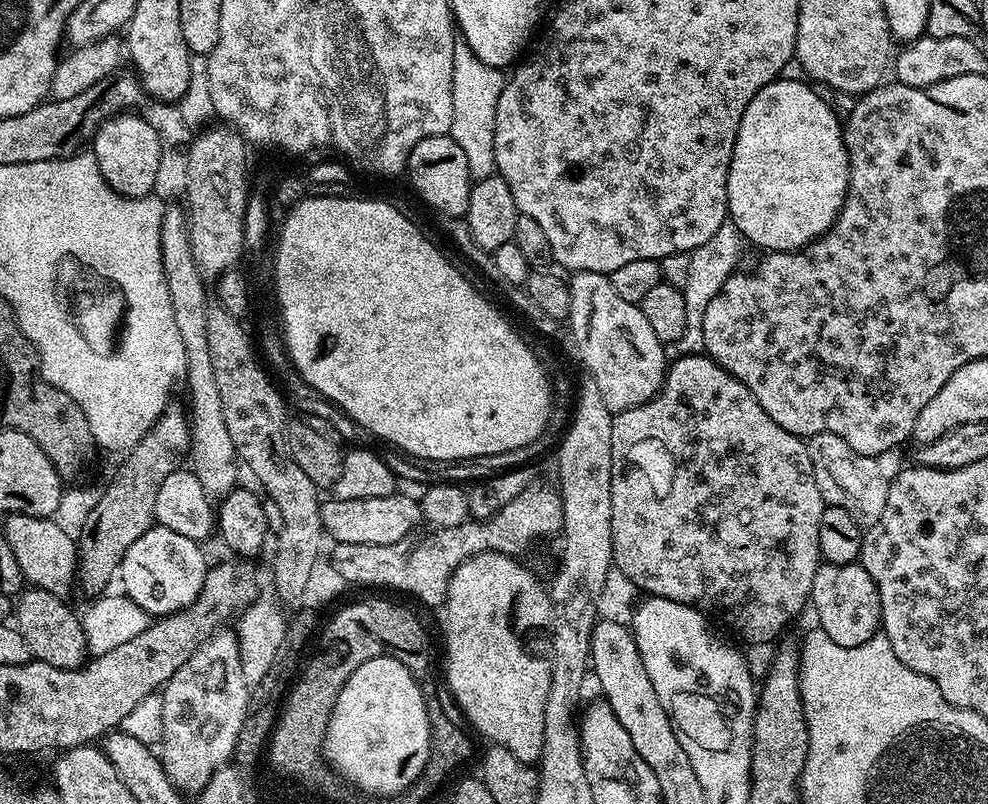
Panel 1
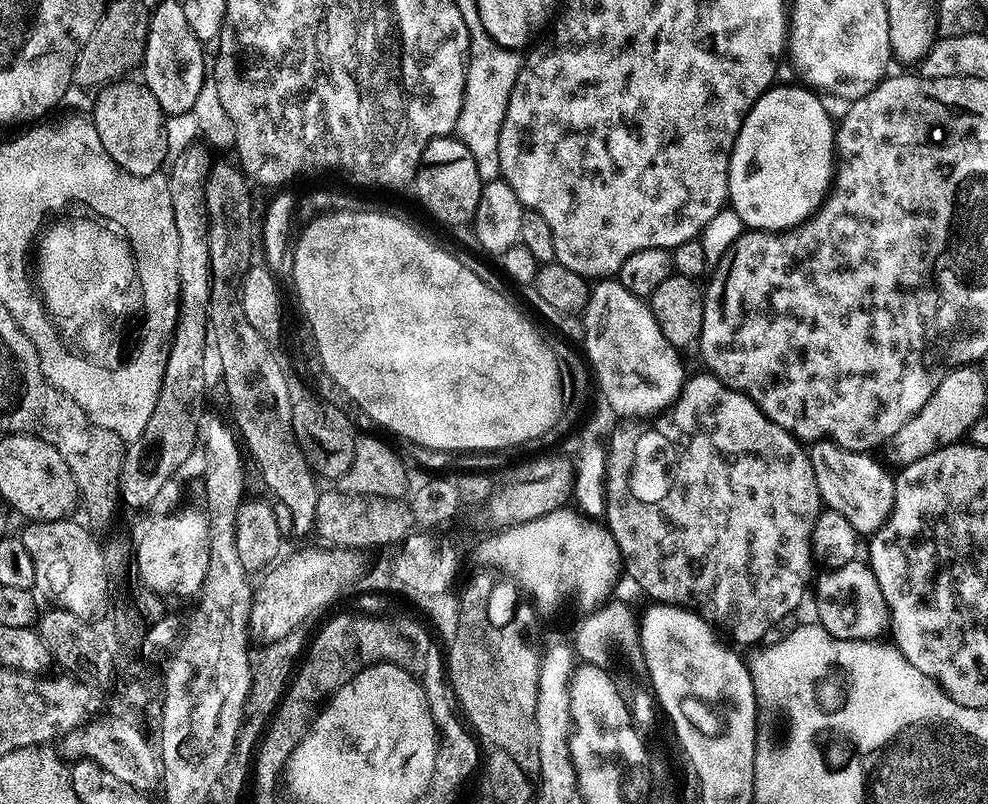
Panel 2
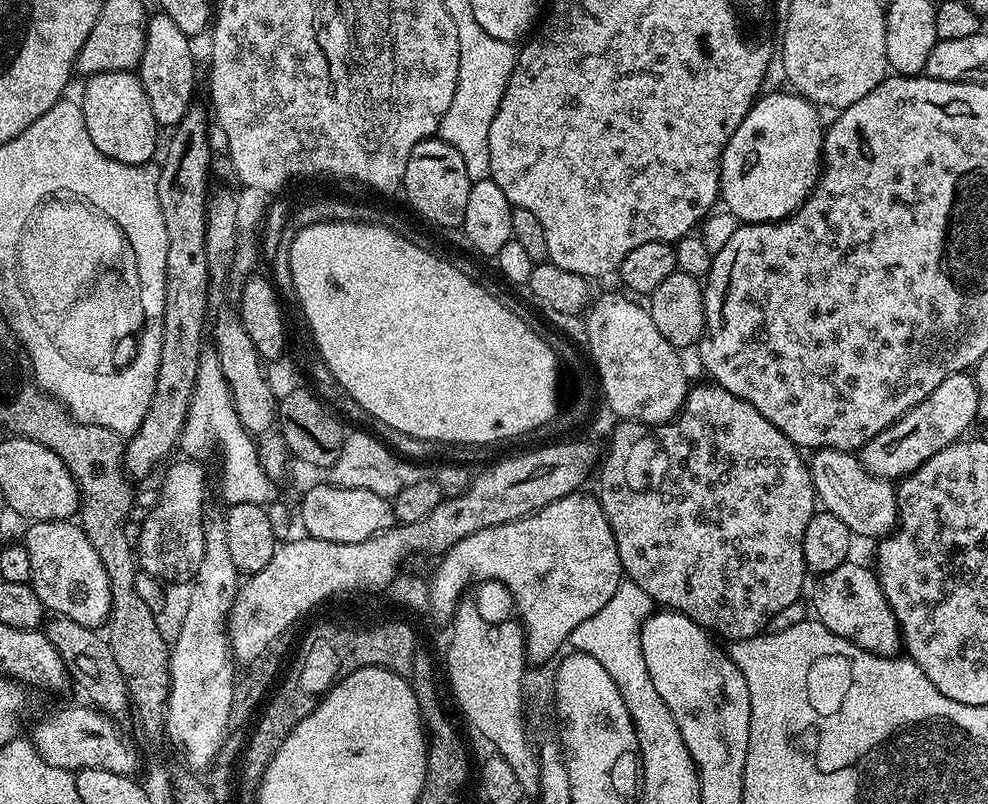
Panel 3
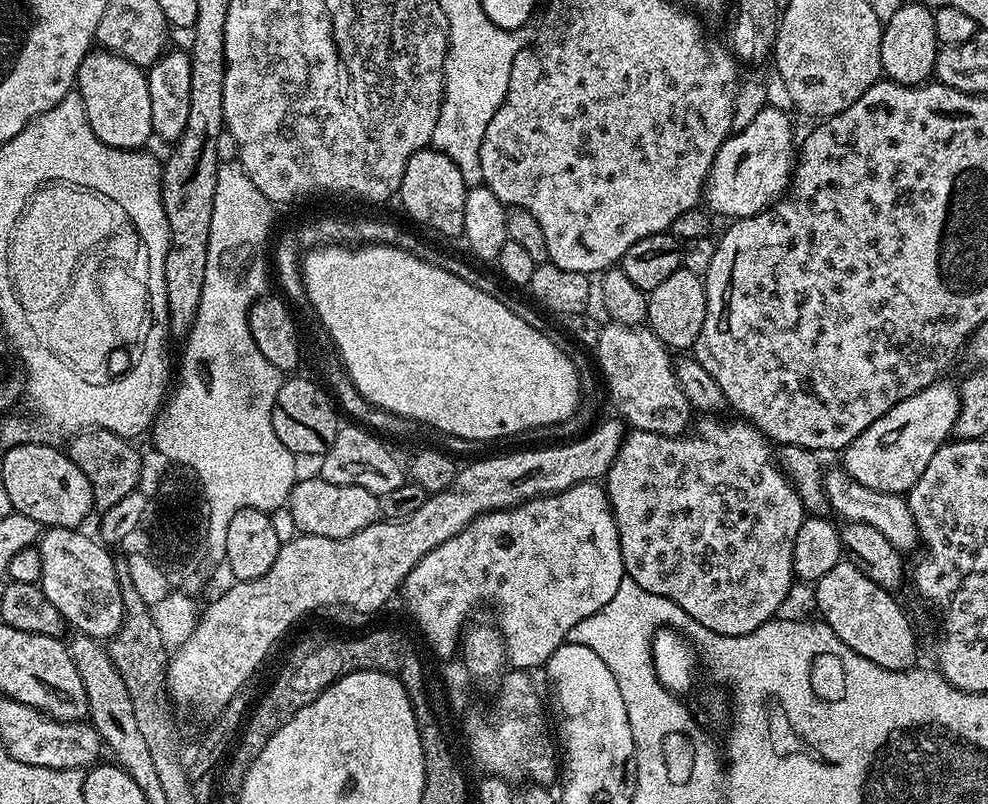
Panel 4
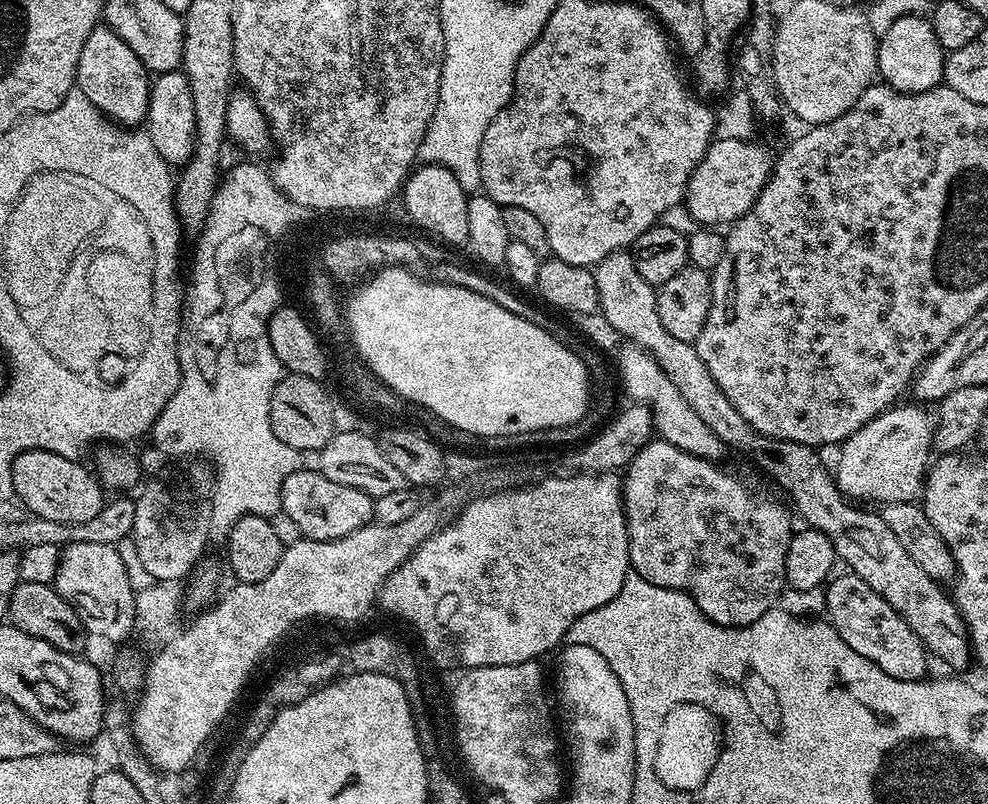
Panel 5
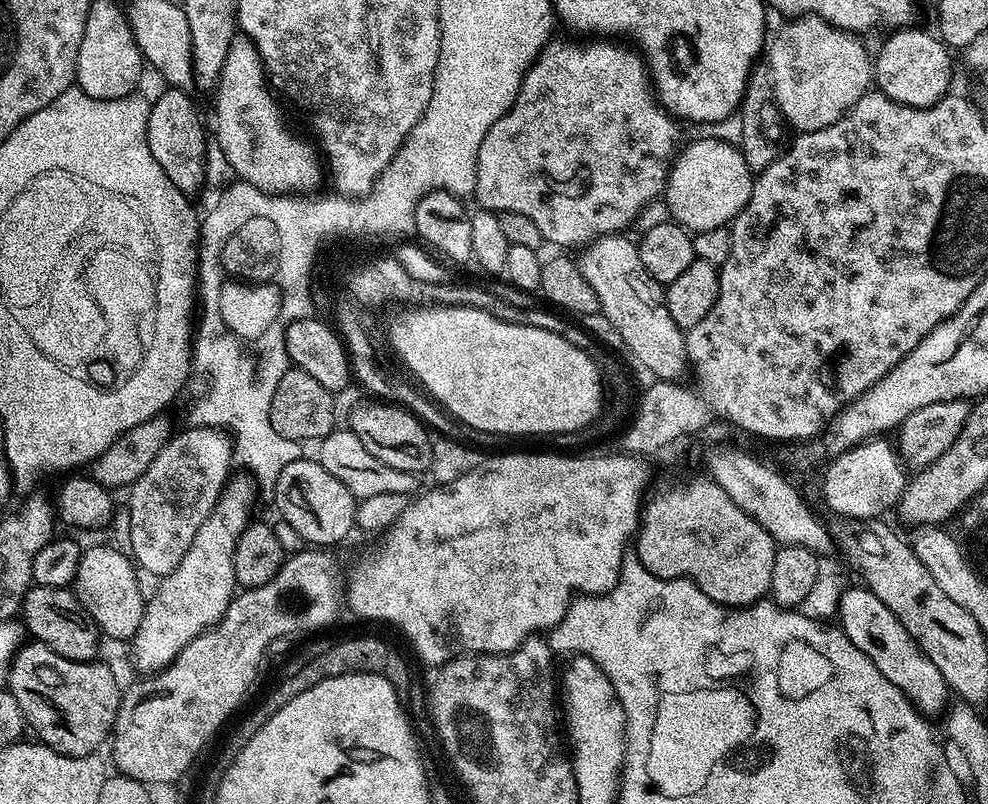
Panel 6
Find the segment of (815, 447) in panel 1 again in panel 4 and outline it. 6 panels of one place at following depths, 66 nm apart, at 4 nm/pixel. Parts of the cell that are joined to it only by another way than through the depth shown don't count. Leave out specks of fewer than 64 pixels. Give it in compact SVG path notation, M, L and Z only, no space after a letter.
M842 468L827 469L824 475L824 493L827 494L831 511L840 514L843 521L874 527L892 546L901 553L908 553L919 547L919 532L913 515L910 514L907 499L900 494L872 490L862 486L860 482Z

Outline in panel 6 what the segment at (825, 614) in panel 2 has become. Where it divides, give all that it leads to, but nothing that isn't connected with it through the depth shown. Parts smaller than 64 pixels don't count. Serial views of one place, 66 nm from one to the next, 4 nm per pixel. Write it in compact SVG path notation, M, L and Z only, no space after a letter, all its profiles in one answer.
M857 586L845 587L841 591L838 627L846 634L846 638L850 638L850 642L854 642L854 646L858 646L858 650L862 650L862 654L866 654L866 658L870 658L870 662L874 662L874 666L878 666L878 670L891 684L898 686L898 690L908 697L919 713L935 718L940 711L939 716L949 707L950 689L938 666L934 666L934 662L922 654L918 642L906 634L906 626L902 626L902 622L898 622L898 618L894 618L894 614L890 614L882 602L878 602L870 589Z

